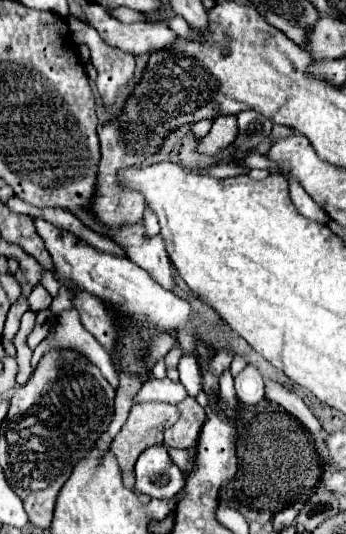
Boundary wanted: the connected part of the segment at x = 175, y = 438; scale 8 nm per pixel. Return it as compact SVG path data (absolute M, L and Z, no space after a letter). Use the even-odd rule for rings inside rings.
M184 398L178 404L180 418L164 432L164 444L172 448L190 448L198 440L198 432L206 420L206 412L194 398Z

